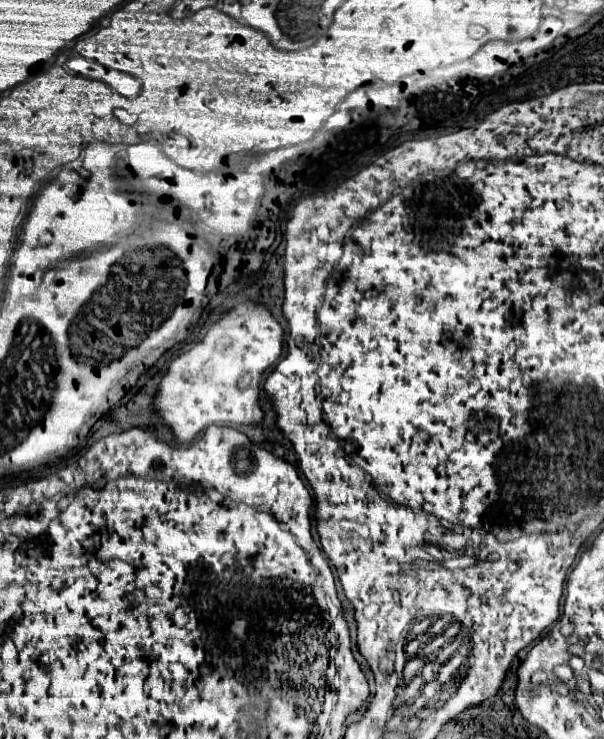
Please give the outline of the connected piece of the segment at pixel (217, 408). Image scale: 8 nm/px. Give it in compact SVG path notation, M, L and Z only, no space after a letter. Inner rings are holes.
M240 303L214 323L206 337L188 351L173 357L154 407L172 427L180 443L190 443L208 425L260 423L260 375L282 353L282 327L266 307Z

